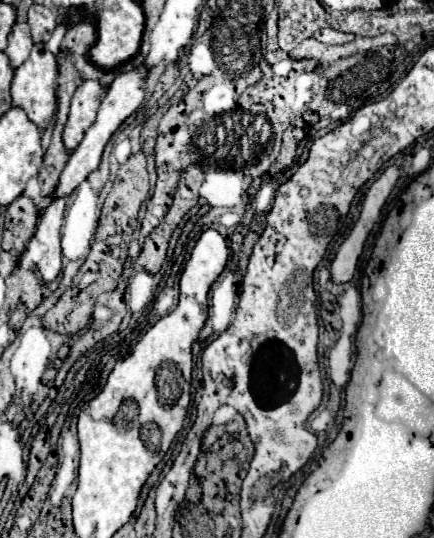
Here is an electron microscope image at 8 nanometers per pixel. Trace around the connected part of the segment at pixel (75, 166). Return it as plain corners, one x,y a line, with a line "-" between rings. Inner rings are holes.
139,66
131,72
123,72
123,74
117,74
117,78
113,80
113,84
107,88
107,94
99,106
99,112
97,112
97,120
89,126
89,130
85,132
85,138
81,140
81,144
77,146
77,150
71,154
67,166
63,168
61,172
61,178
55,186
55,194
57,198
67,198
101,162
101,154
103,154
103,148
105,144
109,142
109,138
113,136
113,132
139,108
139,104
143,102
143,88
145,88
145,68

